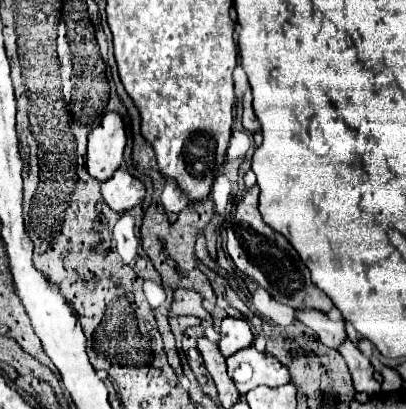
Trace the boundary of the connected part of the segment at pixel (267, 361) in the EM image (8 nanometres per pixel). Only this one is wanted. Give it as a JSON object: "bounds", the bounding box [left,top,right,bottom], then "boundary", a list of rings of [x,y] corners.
{"bounds":[227,347,291,393],"boundary":[[[247,347],[231,355],[227,359],[227,369],[239,393],[249,393],[259,385],[281,387],[291,381],[289,369],[277,357],[267,357],[255,347]]]}

